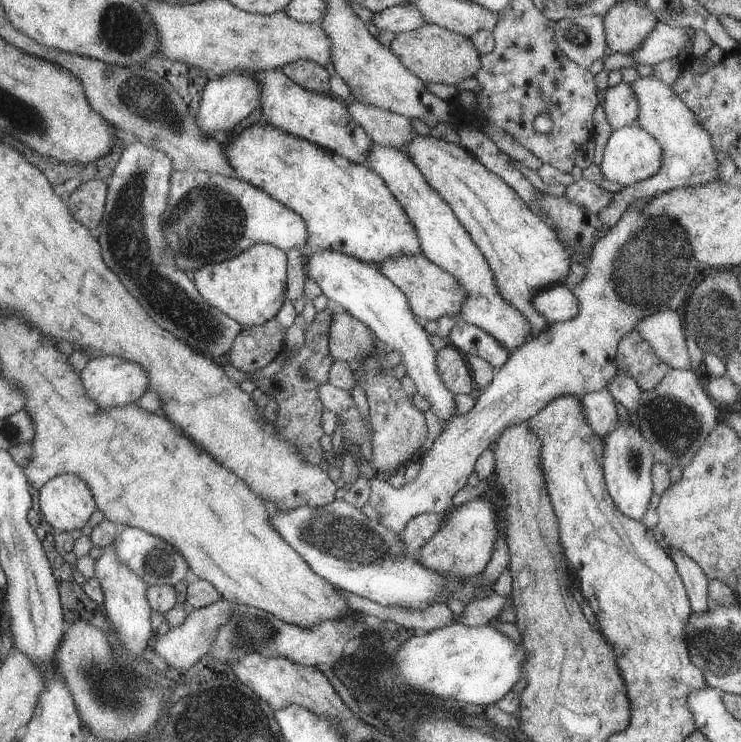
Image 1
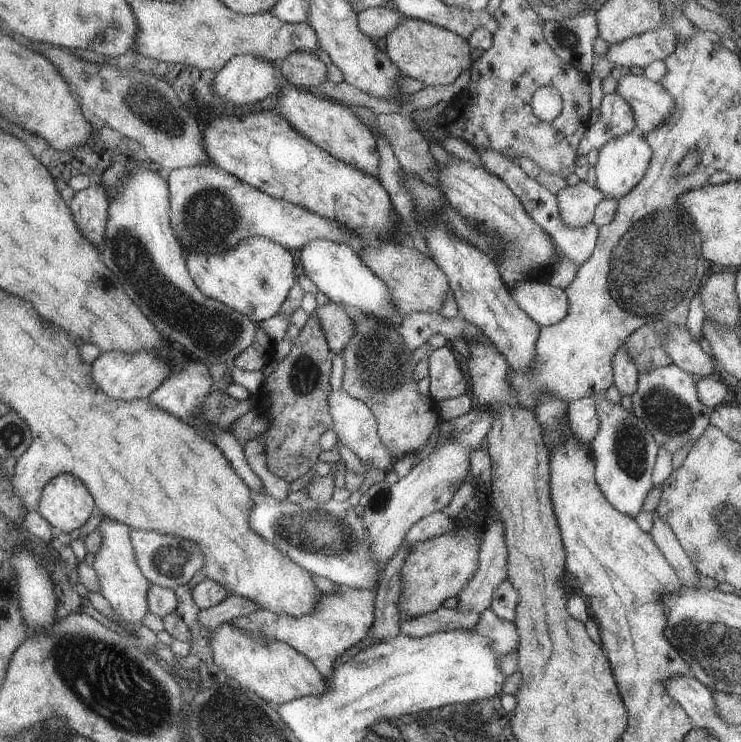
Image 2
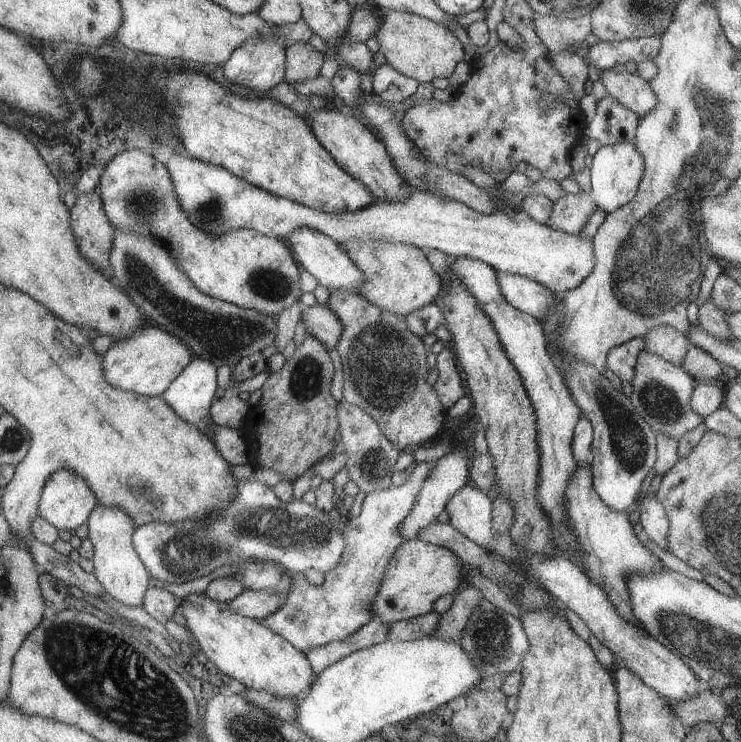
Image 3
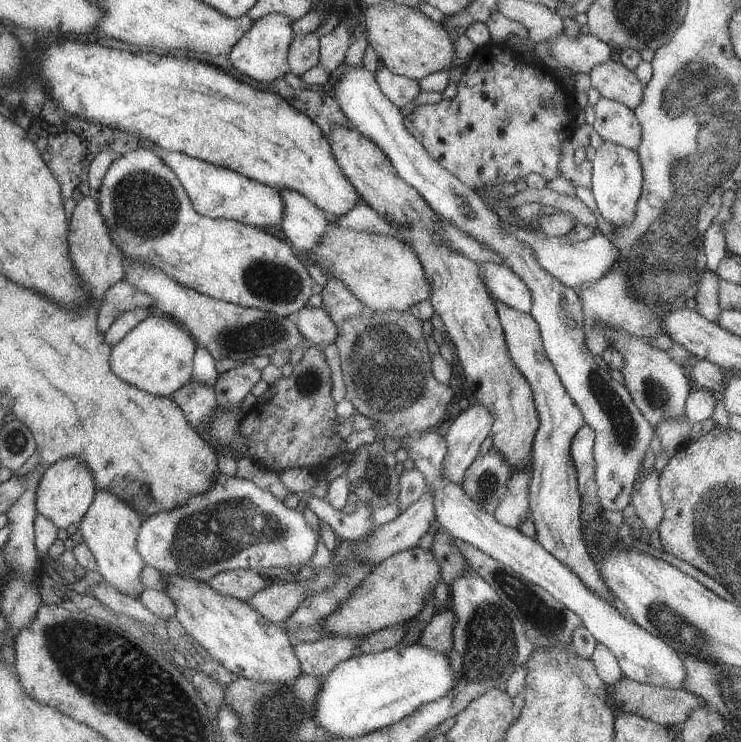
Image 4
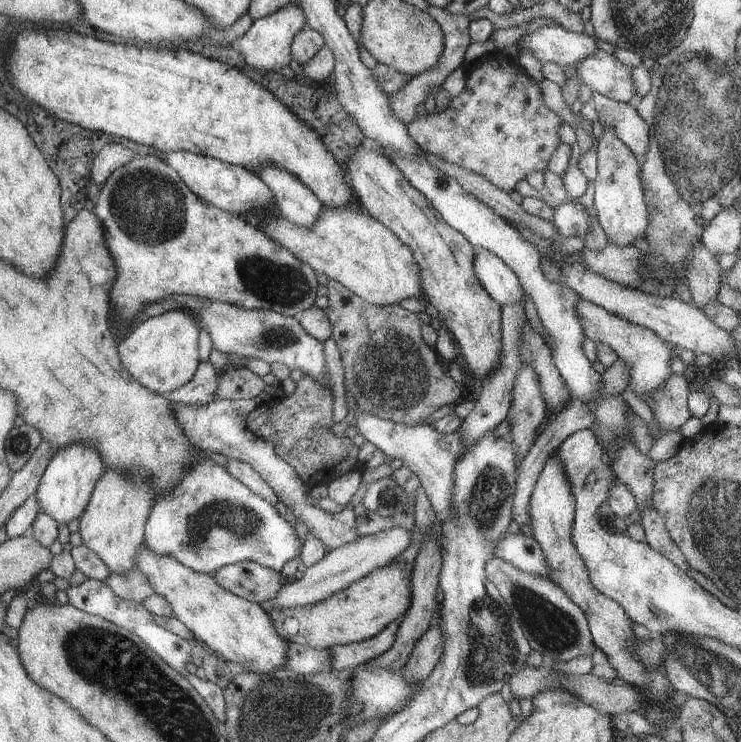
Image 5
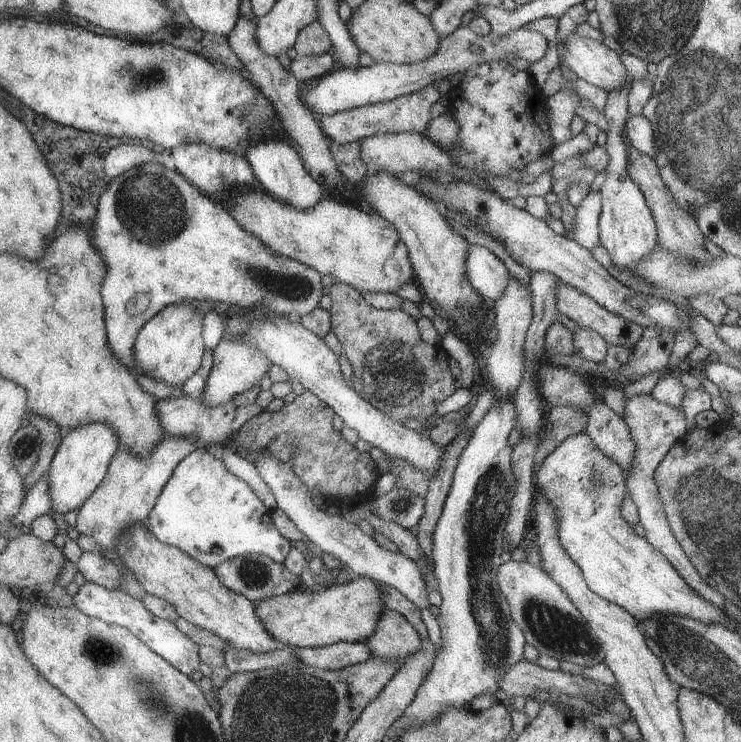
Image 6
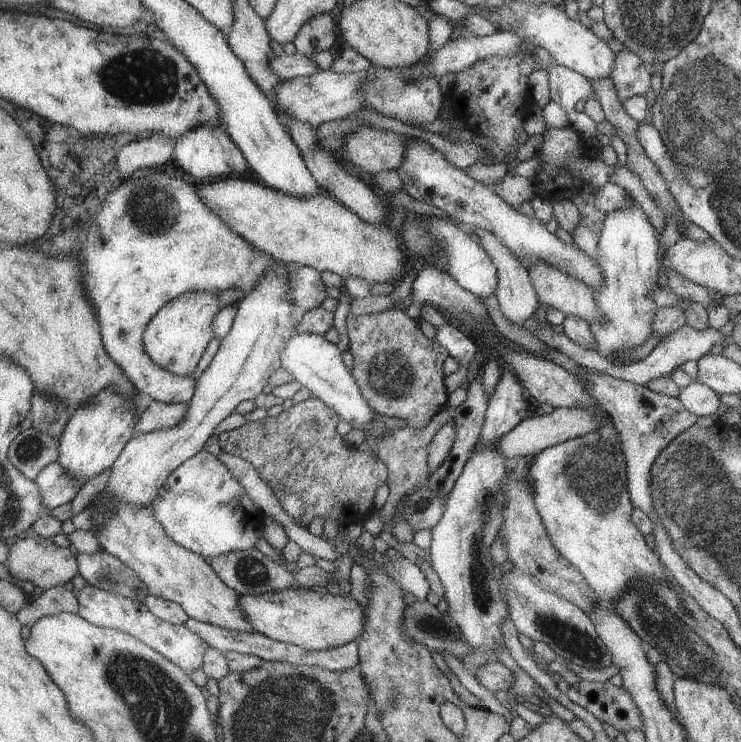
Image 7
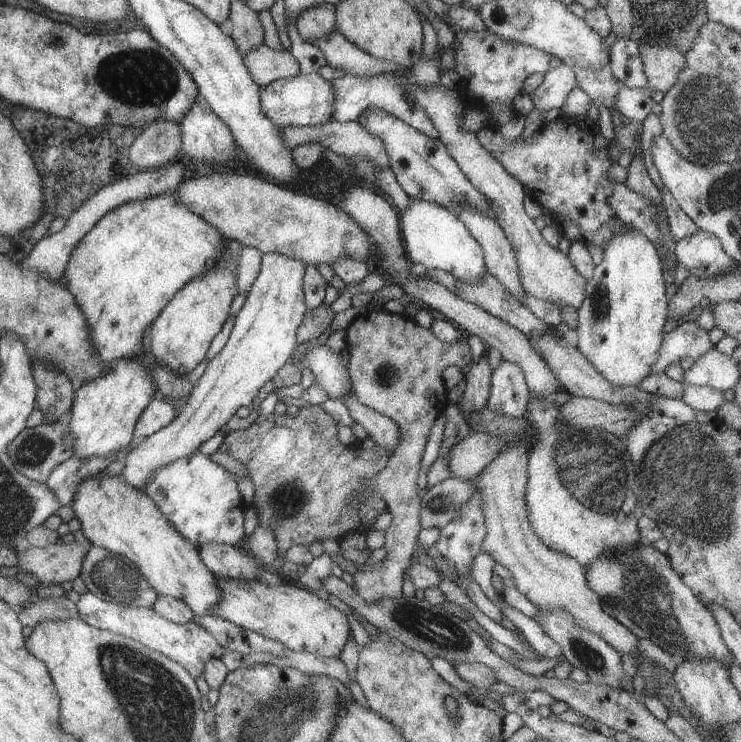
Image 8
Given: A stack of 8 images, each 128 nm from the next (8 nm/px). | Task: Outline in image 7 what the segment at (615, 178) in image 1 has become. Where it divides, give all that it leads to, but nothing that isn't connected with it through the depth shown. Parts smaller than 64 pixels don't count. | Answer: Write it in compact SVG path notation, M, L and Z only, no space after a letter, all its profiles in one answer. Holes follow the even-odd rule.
M625 47L615 52L610 80L619 103L631 96L643 95L650 88L650 73L647 66ZM635 202L629 207L605 213L598 238L599 257L595 262L602 271L604 282L593 292L595 305L603 315L604 322L589 326L596 341L593 349L600 356L613 361L615 352L631 350L652 334L651 322L657 306L649 299L649 294L658 287L658 233Z

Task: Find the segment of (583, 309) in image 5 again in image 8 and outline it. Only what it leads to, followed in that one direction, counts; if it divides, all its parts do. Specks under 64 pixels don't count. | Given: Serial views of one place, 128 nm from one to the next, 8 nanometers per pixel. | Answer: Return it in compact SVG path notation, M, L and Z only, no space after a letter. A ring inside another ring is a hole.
M439 83L425 89L411 84L406 87L406 95L429 116L429 120L437 130L438 140L445 146L467 181L473 187L477 187L479 192L484 194L484 198L487 198L494 211L495 220L509 240L515 254L525 293L538 300L579 309L586 294L584 288L586 279L573 268L571 260L565 254L557 248L551 248L541 238L539 230L523 209L523 197L527 195L525 188L479 145L475 133L460 130L460 119L465 111L457 98L455 88L449 90Z

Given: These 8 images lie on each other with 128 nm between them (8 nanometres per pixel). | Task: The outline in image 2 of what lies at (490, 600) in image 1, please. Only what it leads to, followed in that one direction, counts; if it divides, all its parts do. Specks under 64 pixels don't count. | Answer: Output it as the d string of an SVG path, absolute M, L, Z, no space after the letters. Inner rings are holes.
M439 607L431 613L409 618L399 622L398 629L405 636L419 638L435 632L447 632L450 630L467 628L473 629L477 624L479 615L471 610L446 609Z

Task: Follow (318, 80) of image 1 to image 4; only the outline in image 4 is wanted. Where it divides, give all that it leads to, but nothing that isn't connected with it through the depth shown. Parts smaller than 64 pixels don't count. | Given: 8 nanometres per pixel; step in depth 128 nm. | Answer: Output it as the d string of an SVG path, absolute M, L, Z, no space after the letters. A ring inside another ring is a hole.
M315 32L294 36L289 43L288 72L299 76L305 70L318 66L319 52L319 36Z

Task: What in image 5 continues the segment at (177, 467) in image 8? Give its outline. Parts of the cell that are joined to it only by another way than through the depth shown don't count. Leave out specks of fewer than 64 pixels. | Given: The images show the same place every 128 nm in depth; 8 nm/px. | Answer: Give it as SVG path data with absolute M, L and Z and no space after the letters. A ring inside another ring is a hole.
M196 450L194 457L196 462L180 484L167 495L157 497L150 509L142 539L142 545L149 553L159 557L169 556L194 572L209 575L224 565L244 561L280 572L286 562L298 560L302 549L301 540L297 538L294 526L277 513L273 504L248 490L225 467L214 464L205 452Z

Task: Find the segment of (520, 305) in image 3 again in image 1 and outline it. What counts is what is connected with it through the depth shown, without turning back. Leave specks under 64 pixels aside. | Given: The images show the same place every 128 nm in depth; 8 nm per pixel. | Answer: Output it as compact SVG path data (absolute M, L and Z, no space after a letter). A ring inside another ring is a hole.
M561 284L539 290L531 298L531 306L545 318L547 324L571 320L579 312L579 303L571 291Z

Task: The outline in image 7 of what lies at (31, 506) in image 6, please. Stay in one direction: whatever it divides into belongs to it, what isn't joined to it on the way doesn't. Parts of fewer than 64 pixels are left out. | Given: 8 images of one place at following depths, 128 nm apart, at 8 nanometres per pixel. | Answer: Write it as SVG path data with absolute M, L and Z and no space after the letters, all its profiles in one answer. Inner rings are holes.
M56 461L47 464L32 482L39 490L42 508L48 512L57 506L70 503L84 484L71 479Z

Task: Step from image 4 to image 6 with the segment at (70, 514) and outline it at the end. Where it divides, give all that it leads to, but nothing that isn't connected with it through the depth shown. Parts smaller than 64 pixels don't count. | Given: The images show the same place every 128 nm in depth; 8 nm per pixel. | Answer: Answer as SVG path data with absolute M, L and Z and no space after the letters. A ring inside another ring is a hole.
M102 423L84 425L63 433L47 473L50 514L64 515L81 507L105 478L111 458L118 449L118 441L114 433Z

